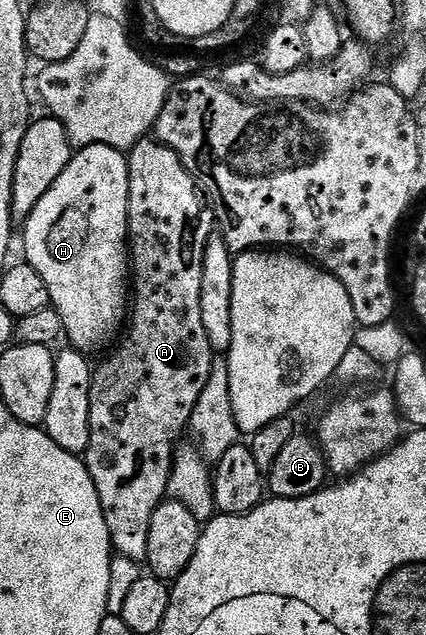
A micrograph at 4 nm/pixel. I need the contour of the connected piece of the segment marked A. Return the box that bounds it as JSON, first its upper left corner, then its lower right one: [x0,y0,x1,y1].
[83,139,215,563]

